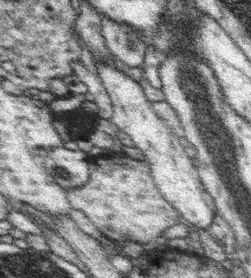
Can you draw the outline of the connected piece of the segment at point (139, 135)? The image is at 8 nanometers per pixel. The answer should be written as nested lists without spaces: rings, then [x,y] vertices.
[[[93,58],[98,71],[98,81],[102,82],[114,107],[111,122],[123,130],[134,142],[136,148],[143,152],[143,158],[151,168],[151,175],[158,192],[184,218],[188,224],[200,230],[209,229],[214,223],[217,208],[214,199],[204,188],[198,169],[192,159],[184,153],[184,147],[179,143],[179,137],[162,122],[154,111],[153,103],[146,99],[143,84],[130,78],[128,74],[120,72],[111,64],[105,64]]]

